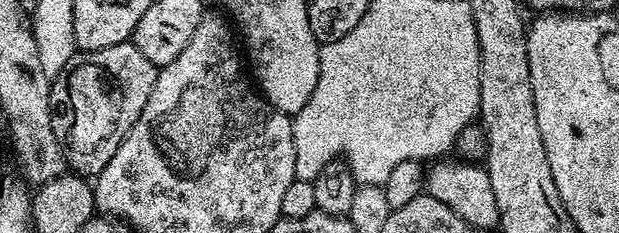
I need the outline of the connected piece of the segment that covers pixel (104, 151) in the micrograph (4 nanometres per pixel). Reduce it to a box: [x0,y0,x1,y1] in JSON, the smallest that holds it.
[49,41,158,176]

